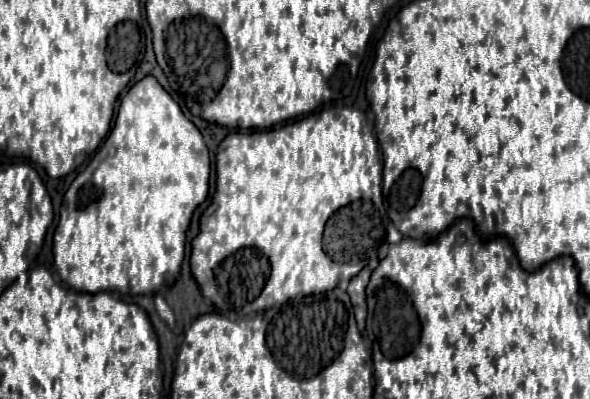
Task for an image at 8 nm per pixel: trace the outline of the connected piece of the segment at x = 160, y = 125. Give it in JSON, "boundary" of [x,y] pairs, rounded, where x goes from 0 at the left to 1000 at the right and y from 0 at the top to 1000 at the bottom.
{"boundary":[[[263,190],[239,195],[205,246],[195,316],[188,326],[185,346],[178,351],[178,361],[168,371],[168,381],[158,391],[158,401],[147,411],[147,421],[141,431],[134,431],[131,446],[120,456],[117,506],[114,506],[114,481],[107,491],[100,561],[97,561],[93,586],[90,586],[92,674],[100,697],[110,712],[117,712],[120,722],[127,722],[131,732],[161,737],[161,732],[188,727],[188,732],[202,732],[202,737],[222,737],[222,742],[269,732],[276,722],[276,707],[290,707],[303,687],[303,672],[307,672],[307,657],[314,642],[314,581],[320,571],[320,556],[324,556],[331,521],[351,496],[351,481],[354,481],[354,381],[351,381],[351,366],[344,356],[341,331],[334,326],[334,316],[324,301],[314,296],[314,286],[307,281],[307,266],[286,241],[286,231],[276,226],[276,216],[266,206]]]}

